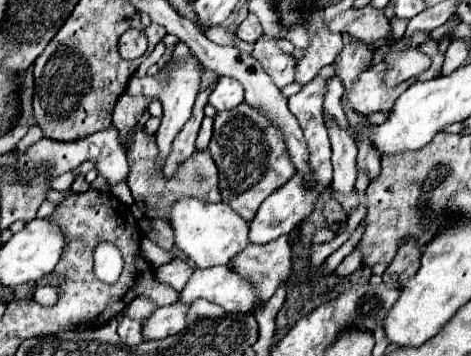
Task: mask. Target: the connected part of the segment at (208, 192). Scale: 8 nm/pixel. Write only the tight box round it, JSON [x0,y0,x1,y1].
[128,136,220,218]

